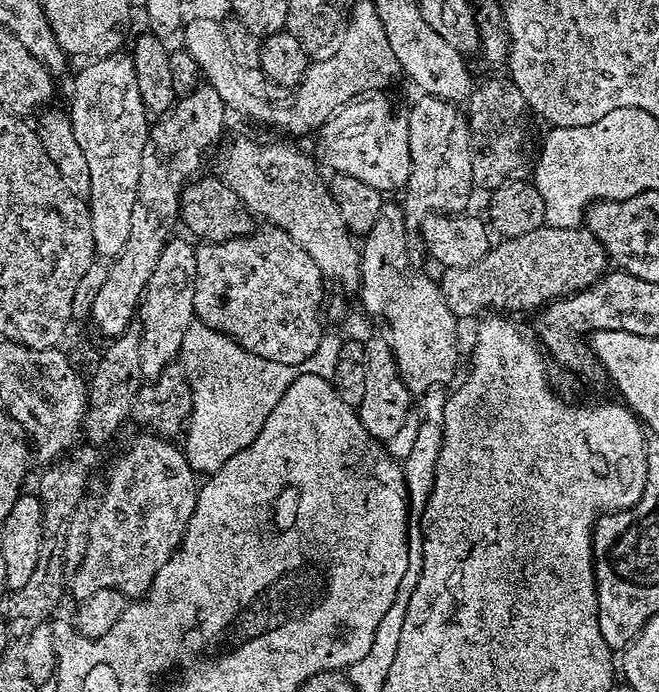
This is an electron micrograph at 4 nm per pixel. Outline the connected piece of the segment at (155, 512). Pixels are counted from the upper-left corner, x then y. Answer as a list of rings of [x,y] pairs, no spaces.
[[[151,439],[136,444],[136,449],[124,456],[112,472],[107,499],[97,503],[91,513],[86,558],[82,558],[82,566],[78,566],[70,580],[70,596],[73,596],[73,601],[90,598],[96,590],[107,588],[120,591],[127,598],[139,598],[147,594],[158,570],[166,566],[168,557],[174,555],[182,542],[186,526],[196,509],[197,491],[198,476],[192,471],[183,447],[173,442],[160,443],[159,440]]]

